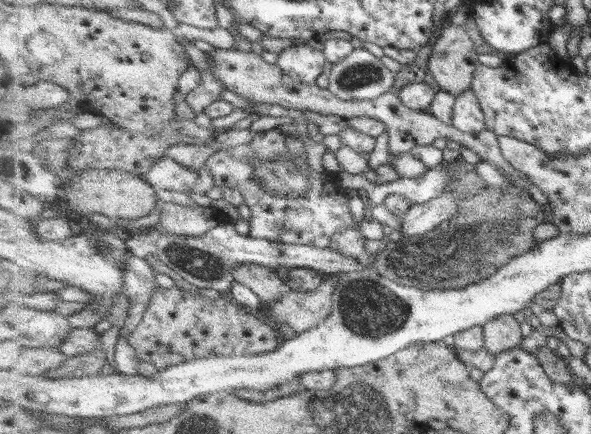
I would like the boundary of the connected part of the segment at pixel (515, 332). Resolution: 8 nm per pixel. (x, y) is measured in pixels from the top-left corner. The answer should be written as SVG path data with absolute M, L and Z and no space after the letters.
M510 314L495 318L484 326L484 339L486 349L493 354L503 354L523 343L523 331L519 321Z

